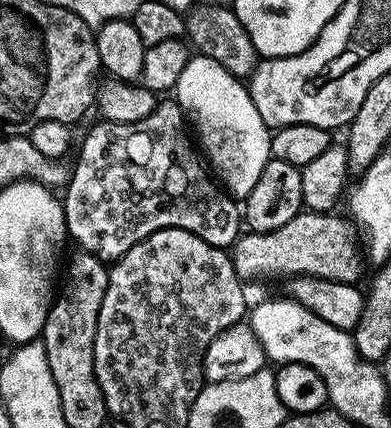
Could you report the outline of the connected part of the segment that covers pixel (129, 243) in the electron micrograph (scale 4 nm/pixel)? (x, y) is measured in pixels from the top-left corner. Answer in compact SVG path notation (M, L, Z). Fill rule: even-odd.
M162 100L157 108L151 111L151 115L147 115L147 119L139 119L135 123L115 123L114 121L107 121L104 119L98 120L98 125L82 139L81 150L77 153L77 162L72 162L69 183L64 186L63 189L65 228L68 236L72 238L72 240L74 237L74 239L81 244L78 246L80 246L84 252L93 253L99 260L106 263L116 261L117 258L123 256L128 249L135 247L135 243L139 243L144 237L149 237L152 233L159 231L160 229L186 229L195 235L199 235L199 239L203 239L207 243L211 243L215 247L219 247L223 250L228 250L230 246L236 242L239 234L242 232L243 217L239 212L238 202L230 197L229 194L225 192L224 188L210 176L206 166L203 164L202 158L199 156L198 150L195 148L194 142L193 145L189 142L189 137L185 134L185 125L187 129L187 118L181 106L177 104L176 100L165 100Z

